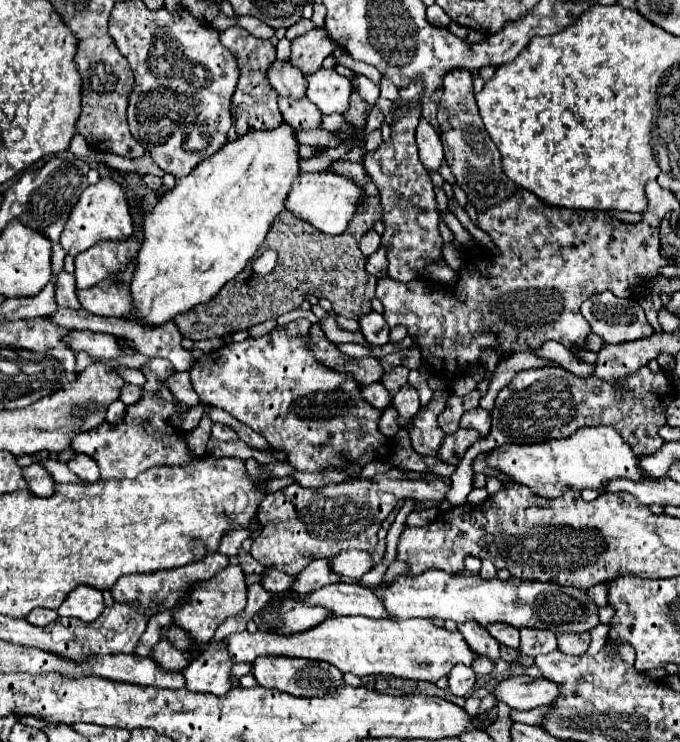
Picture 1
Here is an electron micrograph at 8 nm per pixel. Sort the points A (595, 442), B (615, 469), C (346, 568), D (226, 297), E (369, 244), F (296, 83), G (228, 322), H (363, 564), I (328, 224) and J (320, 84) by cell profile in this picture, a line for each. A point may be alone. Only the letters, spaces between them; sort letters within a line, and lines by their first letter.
A B
C H
D G
E
F
I
J

